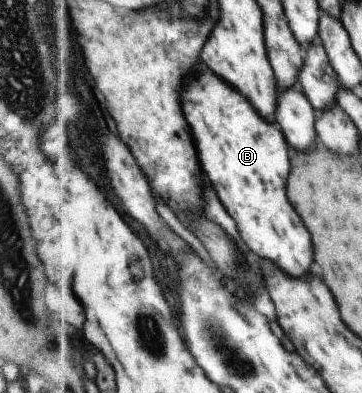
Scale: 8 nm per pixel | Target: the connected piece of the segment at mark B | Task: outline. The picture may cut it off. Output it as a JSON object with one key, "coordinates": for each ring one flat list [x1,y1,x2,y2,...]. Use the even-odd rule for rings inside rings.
{"coordinates":[[203,66,199,73,191,77,193,79,189,79,187,87,183,89,185,115,189,115,189,123,193,127,193,135,197,139,197,149,201,155,201,165,209,175,209,181,213,183,213,187,217,187,219,199,225,207,229,207,233,219,241,223,241,227,237,225,237,229,241,233,242,241,253,253,254,258,259,260,261,257,273,263,281,263,277,267,285,267,289,275,309,273,313,265,313,243,309,229,305,227,303,219,299,217,299,213,295,211,295,207,287,197,287,179,291,165,289,165,289,145,285,135,273,123,263,119,243,93,233,89,208,67]]}

